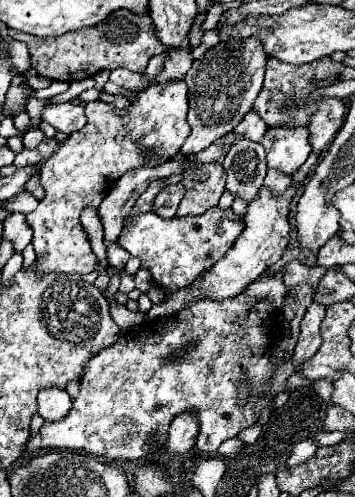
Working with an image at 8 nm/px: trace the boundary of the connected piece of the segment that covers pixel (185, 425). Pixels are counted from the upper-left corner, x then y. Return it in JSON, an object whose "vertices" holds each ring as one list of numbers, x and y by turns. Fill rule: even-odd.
{"vertices":[[184,411,182,415,176,415,174,423,170,423,166,453,188,453,194,447,194,435,198,435,198,419,194,419,194,413]]}

